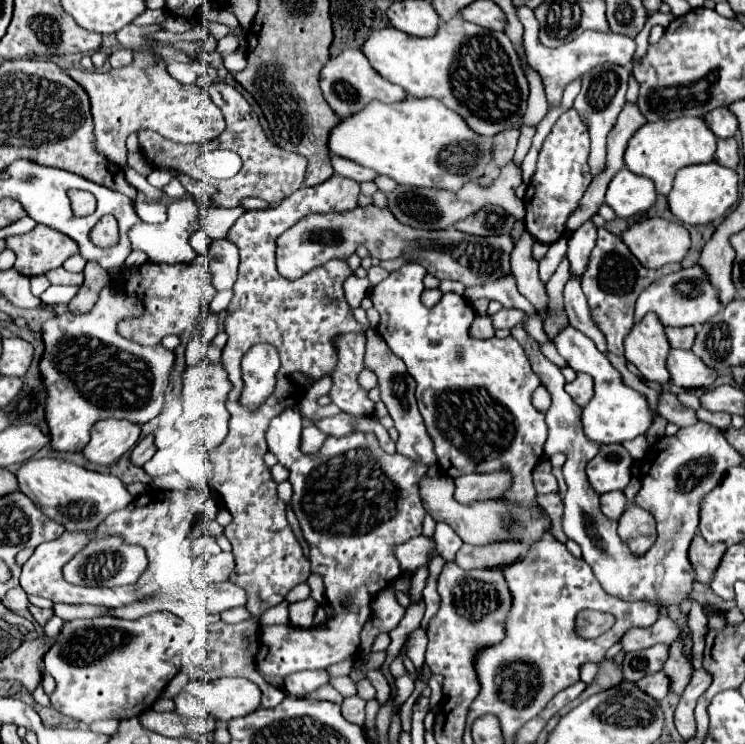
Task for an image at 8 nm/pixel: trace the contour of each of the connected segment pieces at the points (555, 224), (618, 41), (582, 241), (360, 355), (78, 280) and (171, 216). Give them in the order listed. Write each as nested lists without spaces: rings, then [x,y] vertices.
[[[570,108],[556,120],[552,132],[546,136],[538,156],[536,172],[522,198],[526,206],[524,226],[538,242],[544,244],[556,242],[566,230],[570,214],[580,206],[580,200],[592,180],[592,174],[588,170],[588,148],[590,148],[588,128],[584,126],[584,122],[580,122],[576,110]]]
[[[518,8],[518,18],[524,24],[524,48],[528,56],[528,64],[540,72],[544,88],[546,88],[546,98],[550,104],[560,104],[564,88],[578,76],[586,74],[598,64],[610,62],[610,64],[620,64],[628,66],[632,62],[632,56],[636,52],[636,42],[632,38],[624,38],[624,34],[612,34],[610,30],[600,34],[596,30],[586,30],[580,34],[574,42],[558,46],[558,48],[546,48],[538,42],[538,20],[530,8]]]
[[[588,220],[568,240],[566,256],[570,260],[570,274],[576,274],[578,278],[584,276],[594,246],[596,246],[596,226]]]
[[[338,334],[334,348],[338,352],[338,368],[332,372],[332,388],[329,392],[332,403],[341,411],[356,415],[357,410],[374,410],[375,403],[362,390],[358,374],[364,370],[364,342],[360,334]]]
[[[64,268],[50,270],[46,276],[52,284],[82,284],[84,282],[82,274],[72,274],[72,272],[66,272]]]
[[[180,198],[168,202],[168,220],[162,224],[148,224],[138,222],[128,230],[128,240],[132,250],[144,252],[150,260],[164,262],[164,264],[188,264],[196,258],[196,250],[190,246],[190,236],[200,228],[200,206],[194,198]]]

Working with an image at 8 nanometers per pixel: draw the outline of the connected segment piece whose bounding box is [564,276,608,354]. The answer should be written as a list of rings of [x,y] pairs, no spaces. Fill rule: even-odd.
[[[570,276],[568,284],[564,288],[564,308],[566,308],[566,314],[568,314],[568,322],[576,330],[584,332],[596,344],[596,348],[602,354],[608,354],[606,342],[604,342],[604,334],[596,326],[596,322],[592,322],[592,314],[588,310],[588,302],[586,302],[584,292],[580,288],[580,280],[574,278],[574,276]]]

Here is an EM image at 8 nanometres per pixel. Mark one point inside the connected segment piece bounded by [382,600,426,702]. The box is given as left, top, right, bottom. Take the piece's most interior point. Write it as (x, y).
(414, 614)

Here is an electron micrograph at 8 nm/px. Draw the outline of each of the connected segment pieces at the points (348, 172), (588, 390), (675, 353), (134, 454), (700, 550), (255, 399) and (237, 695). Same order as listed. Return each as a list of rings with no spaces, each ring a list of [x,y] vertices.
[[[332,156],[332,168],[336,174],[344,176],[344,178],[352,178],[356,182],[374,182],[376,180],[376,170],[370,170],[370,168],[364,168],[356,162],[350,162],[350,160],[344,160],[344,158],[338,158],[338,156]]]
[[[578,374],[578,378],[576,378],[574,382],[566,384],[566,392],[572,396],[572,400],[574,400],[580,408],[584,408],[584,406],[590,402],[590,398],[594,396],[592,376],[588,376],[588,374]]]
[[[670,350],[666,368],[670,378],[680,388],[708,388],[718,378],[718,372],[708,368],[688,350]]]
[[[146,436],[146,438],[142,438],[140,444],[136,444],[136,448],[130,452],[130,462],[136,464],[136,466],[144,466],[154,454],[156,454],[154,436]]]
[[[700,534],[694,536],[690,550],[688,550],[688,558],[692,562],[692,570],[696,574],[696,580],[702,584],[708,584],[722,554],[726,552],[726,544],[718,542],[718,544],[708,544]]]
[[[260,342],[248,350],[242,358],[242,380],[244,390],[240,394],[240,404],[254,412],[262,406],[274,392],[276,374],[280,368],[278,350],[272,344]]]
[[[218,678],[212,682],[190,680],[184,688],[206,704],[218,720],[232,720],[246,716],[260,706],[260,688],[244,678]]]

